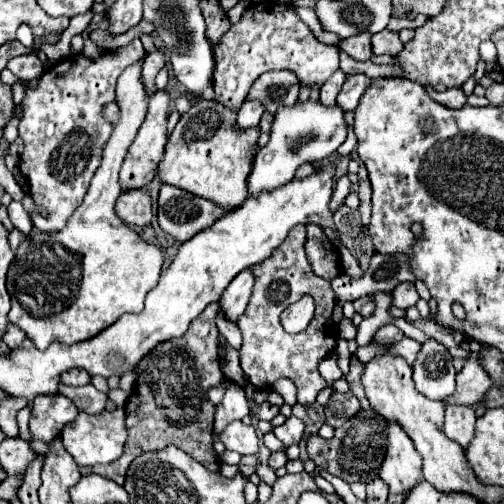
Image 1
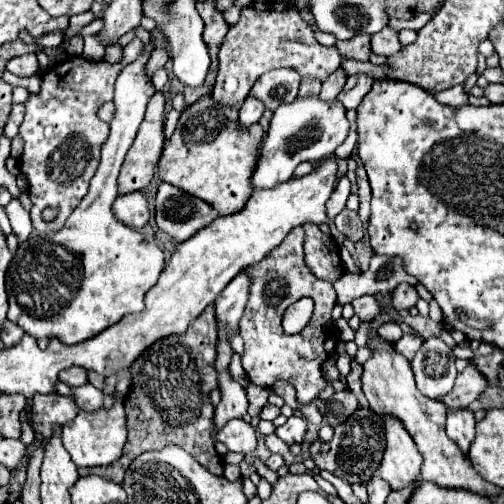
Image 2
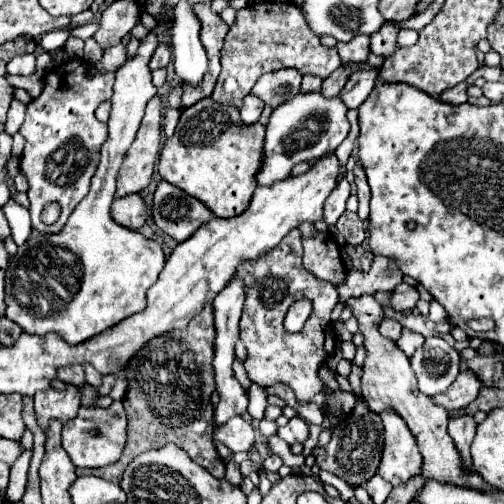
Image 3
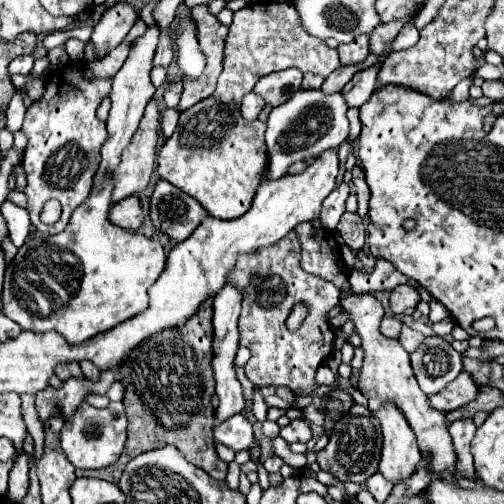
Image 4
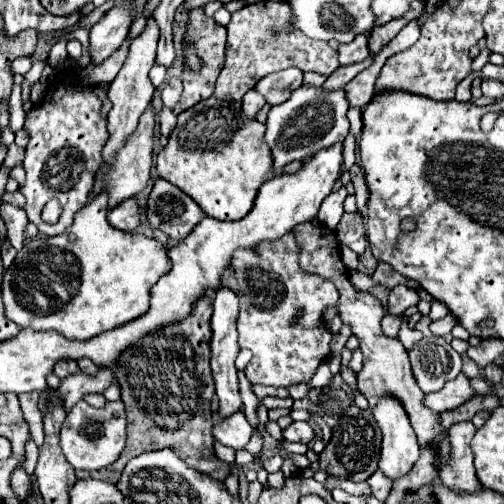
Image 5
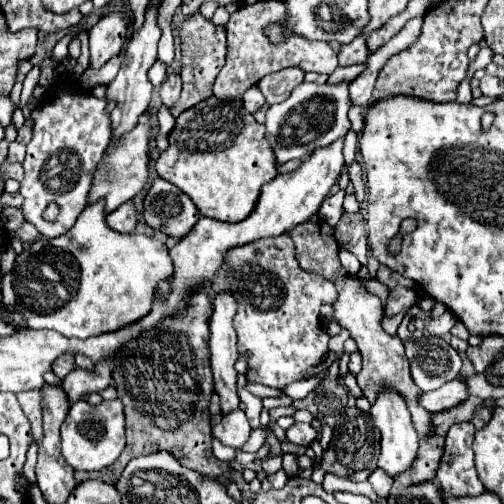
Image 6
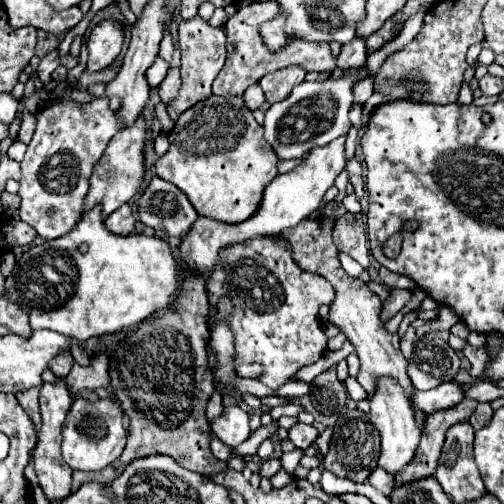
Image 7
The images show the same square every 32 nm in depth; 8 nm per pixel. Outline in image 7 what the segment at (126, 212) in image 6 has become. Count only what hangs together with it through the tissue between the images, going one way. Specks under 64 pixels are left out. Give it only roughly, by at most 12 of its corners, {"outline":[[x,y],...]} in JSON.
{"outline":[[128,204],[106,218],[112,234],[132,234],[136,216]]}

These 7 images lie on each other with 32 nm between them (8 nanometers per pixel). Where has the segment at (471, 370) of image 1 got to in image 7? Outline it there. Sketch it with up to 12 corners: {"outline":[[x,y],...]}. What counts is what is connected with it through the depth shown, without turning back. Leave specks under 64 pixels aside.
{"outline":[[460,384],[414,392],[412,404],[422,412],[456,406],[464,398]]}

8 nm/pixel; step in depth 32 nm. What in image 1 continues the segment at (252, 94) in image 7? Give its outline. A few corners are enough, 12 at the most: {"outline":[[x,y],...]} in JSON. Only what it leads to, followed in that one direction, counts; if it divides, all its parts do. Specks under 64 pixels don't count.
{"outline":[[246,100],[238,110],[240,128],[258,126],[264,106]]}

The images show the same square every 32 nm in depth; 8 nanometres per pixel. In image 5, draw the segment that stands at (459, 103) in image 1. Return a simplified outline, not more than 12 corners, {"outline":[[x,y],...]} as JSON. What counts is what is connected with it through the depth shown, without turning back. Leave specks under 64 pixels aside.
{"outline":[[472,76],[464,78],[456,88],[456,100],[468,102]]}

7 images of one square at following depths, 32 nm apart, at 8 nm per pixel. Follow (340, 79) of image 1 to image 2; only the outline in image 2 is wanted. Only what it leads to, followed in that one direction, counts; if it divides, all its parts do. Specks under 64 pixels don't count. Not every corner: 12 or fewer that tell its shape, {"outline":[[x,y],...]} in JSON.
{"outline":[[338,68],[324,84],[320,98],[334,100],[342,90],[348,74]]}

